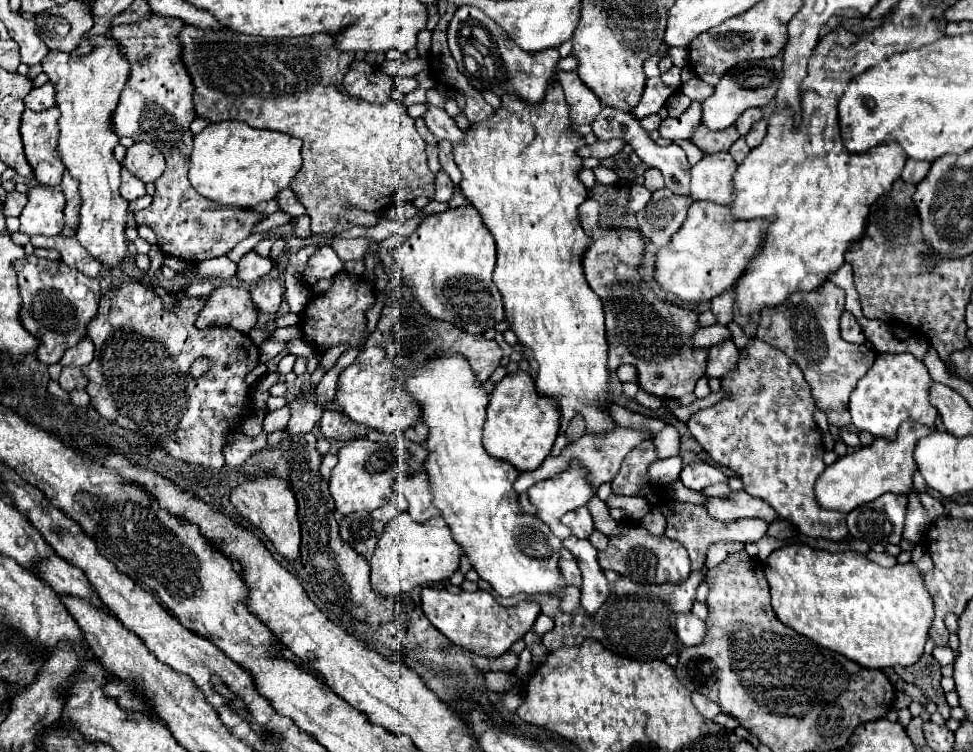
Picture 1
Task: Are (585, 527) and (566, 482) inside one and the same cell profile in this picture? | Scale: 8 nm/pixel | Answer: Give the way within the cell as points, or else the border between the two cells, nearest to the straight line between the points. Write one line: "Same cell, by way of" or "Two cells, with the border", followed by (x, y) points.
Two cells, with the border (572, 534), (571, 530), (560, 522), (561, 517), (563, 517), (563, 515), (566, 515), (569, 511), (574, 511), (577, 510), (579, 507), (587, 506)

